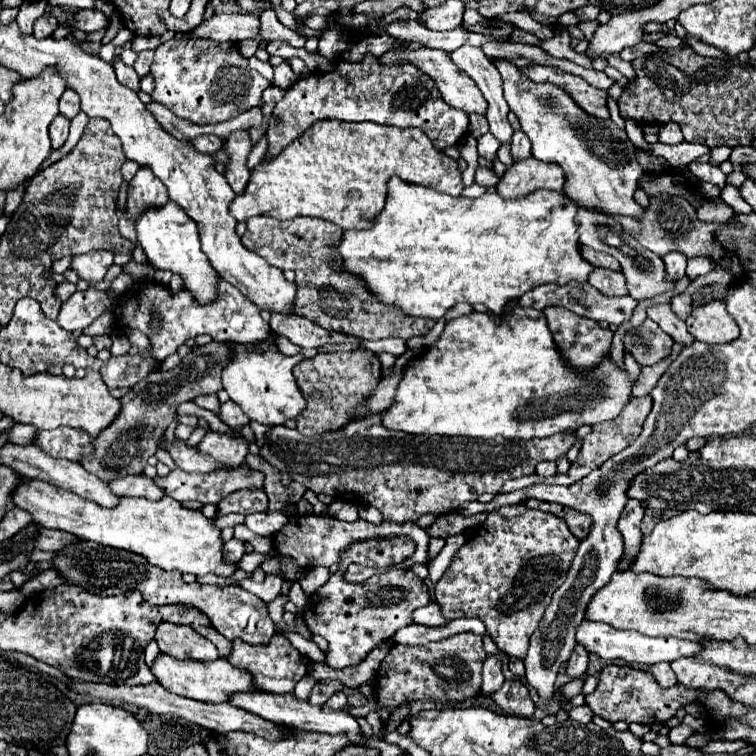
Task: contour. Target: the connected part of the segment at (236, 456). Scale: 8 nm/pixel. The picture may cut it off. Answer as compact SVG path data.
M208 432L204 436L204 440L198 444L198 452L212 456L222 468L234 468L244 464L244 456L248 454L246 448L246 440L244 438L230 438L226 434L218 434L218 432Z

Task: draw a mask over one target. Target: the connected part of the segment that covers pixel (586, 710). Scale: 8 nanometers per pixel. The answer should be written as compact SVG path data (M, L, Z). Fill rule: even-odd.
M582 704L582 706L576 706L576 708L568 710L568 716L570 716L572 720L576 720L576 722L586 724L586 722L590 722L590 720L592 720L594 712L590 710L590 706L588 706L588 704Z

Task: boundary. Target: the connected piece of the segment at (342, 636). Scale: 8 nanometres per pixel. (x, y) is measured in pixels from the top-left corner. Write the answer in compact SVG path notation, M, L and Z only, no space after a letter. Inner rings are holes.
M410 570L378 572L362 584L348 584L344 574L334 572L318 594L308 598L304 620L312 634L326 638L326 664L342 670L360 664L378 644L390 640L400 628L414 624L412 612L426 604L430 604L428 586Z

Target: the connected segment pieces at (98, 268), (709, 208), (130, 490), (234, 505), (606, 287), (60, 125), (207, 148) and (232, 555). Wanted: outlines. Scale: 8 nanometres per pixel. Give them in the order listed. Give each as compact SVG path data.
M96 251L92 254L72 256L72 270L86 282L101 282L109 267L113 264L114 254L108 251Z
M704 200L704 204L698 208L698 218L702 222L712 222L712 224L724 224L732 218L734 210L726 204L714 204L710 200Z
M120 476L114 478L110 482L106 482L106 486L112 490L114 496L122 498L122 496L130 496L130 498L148 498L148 500L158 500L162 498L162 490L158 490L158 486L154 486L154 482L146 476Z
M238 490L218 504L218 516L226 516L230 512L246 516L264 510L268 510L268 496L264 490Z
M594 268L588 276L588 282L606 296L624 296L624 294L628 294L624 274L616 272L616 270L610 270L610 268Z
M58 114L52 124L50 124L50 138L52 138L52 148L60 148L66 138L68 138L68 128L70 128L70 120L62 114Z
M208 134L208 136L198 136L192 140L194 142L194 148L202 154L214 154L218 150L222 150L224 146L224 138L222 136L216 136L216 134Z
M232 538L230 542L224 544L224 562L226 564L236 564L244 556L244 542Z

